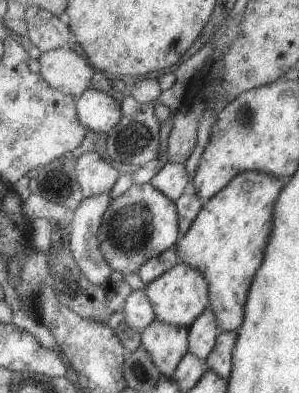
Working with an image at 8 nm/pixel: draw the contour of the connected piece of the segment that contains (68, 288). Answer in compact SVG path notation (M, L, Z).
M64 239L51 244L50 249L45 252L45 256L48 264L48 280L46 282L62 306L69 308L76 316L80 316L84 320L96 320L96 322L106 324L116 334L116 338L120 340L126 355L132 354L141 347L140 333L134 332L132 328L126 328L126 322L124 322L123 305L131 292L124 281L112 283L107 280L100 285L88 282L80 272L80 268L76 266Z

